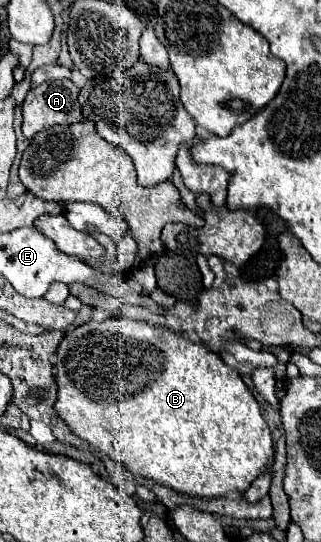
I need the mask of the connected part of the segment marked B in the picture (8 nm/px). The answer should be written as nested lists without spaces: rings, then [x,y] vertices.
[[[118,317],[80,325],[60,341],[56,371],[58,401],[54,407],[64,423],[80,439],[122,463],[134,475],[172,487],[178,493],[208,499],[232,491],[244,493],[256,477],[266,473],[274,459],[270,427],[240,373],[202,343],[188,341],[162,325]]]

